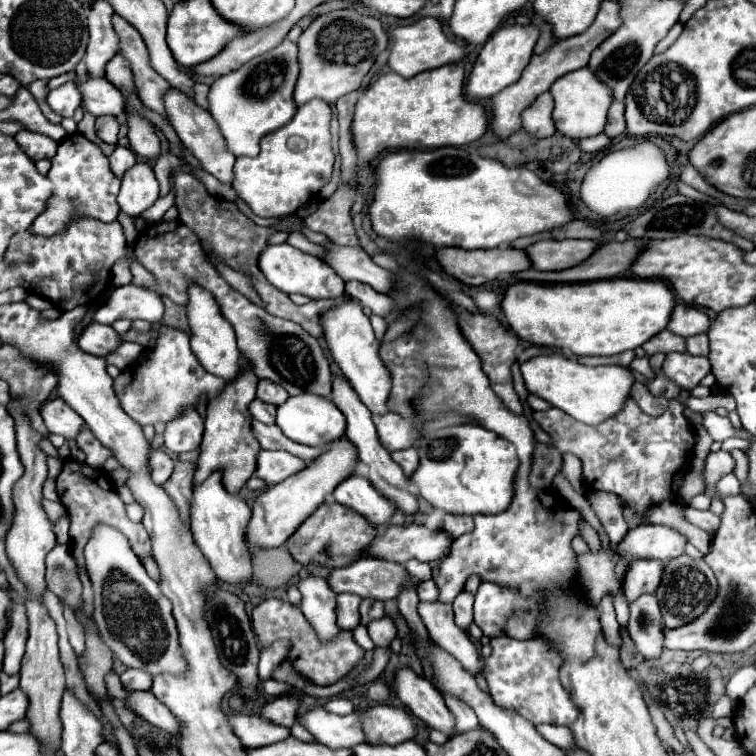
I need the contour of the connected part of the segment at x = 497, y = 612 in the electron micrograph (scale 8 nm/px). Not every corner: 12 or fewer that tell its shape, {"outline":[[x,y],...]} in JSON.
{"outline":[[482,582],[474,622],[484,636],[528,640],[540,604]]}

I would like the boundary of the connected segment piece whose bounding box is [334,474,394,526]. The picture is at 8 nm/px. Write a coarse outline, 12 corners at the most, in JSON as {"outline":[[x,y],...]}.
{"outline":[[364,476],[338,484],[334,498],[366,516],[388,524],[394,506]]}

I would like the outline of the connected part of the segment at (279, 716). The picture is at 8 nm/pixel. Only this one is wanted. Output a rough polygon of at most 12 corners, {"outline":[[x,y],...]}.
{"outline":[[296,694],[262,706],[262,716],[292,726],[300,706]]}

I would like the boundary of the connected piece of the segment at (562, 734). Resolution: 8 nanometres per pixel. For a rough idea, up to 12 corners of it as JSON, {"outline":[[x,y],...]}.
{"outline":[[548,724],[536,730],[558,748],[574,748],[572,732]]}

